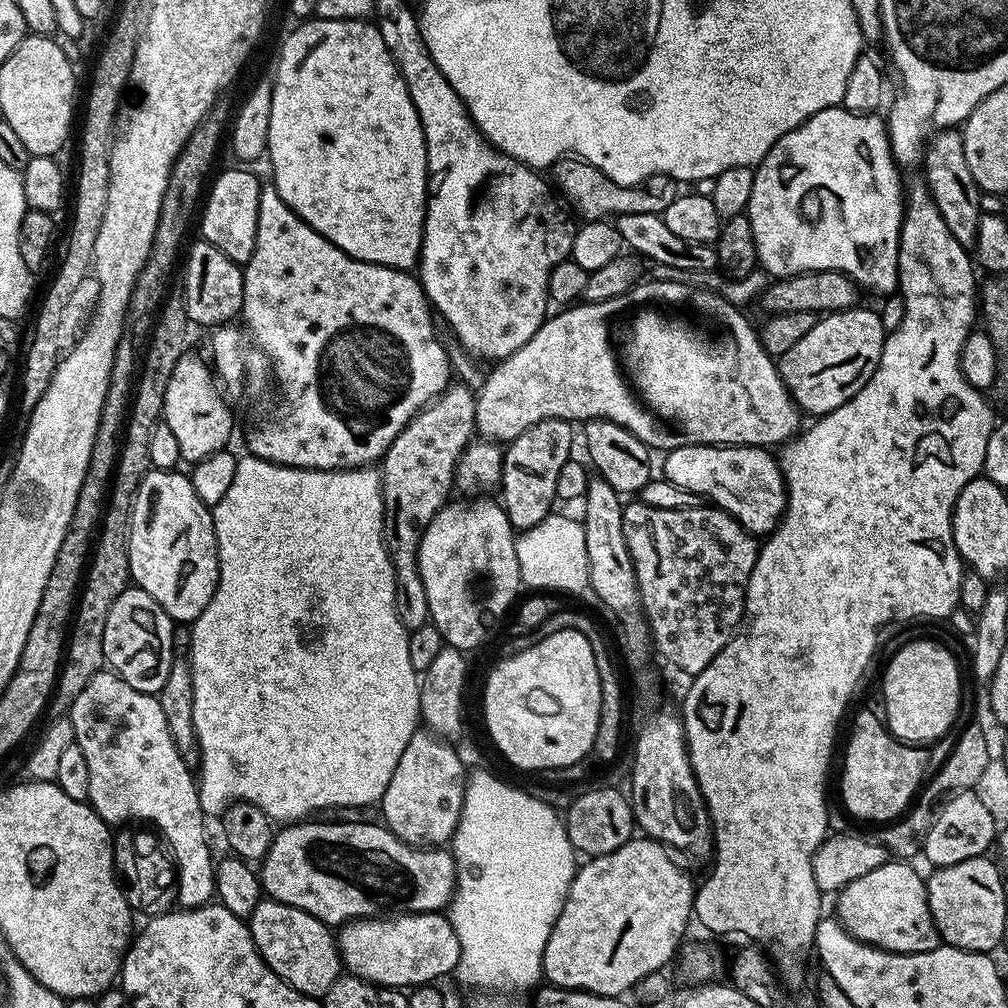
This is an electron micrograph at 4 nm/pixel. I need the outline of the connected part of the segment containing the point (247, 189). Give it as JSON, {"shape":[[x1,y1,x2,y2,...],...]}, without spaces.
{"shape":[[236,167,240,168,228,168,216,181,211,181,203,201,204,217,200,220,200,228,204,231,201,232,203,239,218,246,218,250,222,250,222,254,230,257,235,264,243,266,254,254,258,234,258,198,262,181,254,173,247,172,244,169,247,167]]}

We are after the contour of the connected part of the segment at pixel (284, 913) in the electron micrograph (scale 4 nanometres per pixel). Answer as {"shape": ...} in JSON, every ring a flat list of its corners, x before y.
{"shape":[[261,898,254,914,247,921,254,946,260,957,294,990,307,996,323,998,330,986,342,975,342,961,333,929,318,918,289,904,271,898]]}

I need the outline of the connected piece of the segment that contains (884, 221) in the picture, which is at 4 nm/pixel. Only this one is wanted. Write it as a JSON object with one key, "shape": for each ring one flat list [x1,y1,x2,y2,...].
{"shape":[[842,106,827,108,818,114,814,114,806,122,802,122,794,130,790,130,790,134,786,134,782,138,778,138,778,142,774,142,774,146,760,160,760,163,754,168,754,190,750,190,750,202,746,215,750,218,750,226,754,226,754,242,758,242,758,258,760,259,759,267,765,268,772,275,772,278,783,278,786,276,800,276,803,272,821,272,822,270,834,270,835,272,844,272,852,280,861,286,876,288,892,288,895,289,900,282,900,271,898,270,898,250,900,249,900,224,904,221,904,206,906,203,905,185,900,185,901,169,898,167,896,160,892,156,892,143,888,140,888,125,879,115,876,114,857,114,855,112,847,112]]}

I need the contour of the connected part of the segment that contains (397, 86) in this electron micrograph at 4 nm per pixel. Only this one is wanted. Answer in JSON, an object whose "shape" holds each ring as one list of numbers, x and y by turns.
{"shape":[[309,18,295,26,297,28,285,38,284,45,280,48,280,57,276,60,276,76,272,80,270,134,266,153,266,160,272,163,271,183,278,190,282,202,286,202,286,206,293,208,314,231,341,248,347,256,387,268,397,268,403,272,415,269,420,258,420,248,424,245,424,215,428,209,430,169,422,122,410,98,410,90,406,90,406,82,394,58,390,58,390,50,386,50,386,42,382,42,382,34,375,23,368,20,330,22]]}

